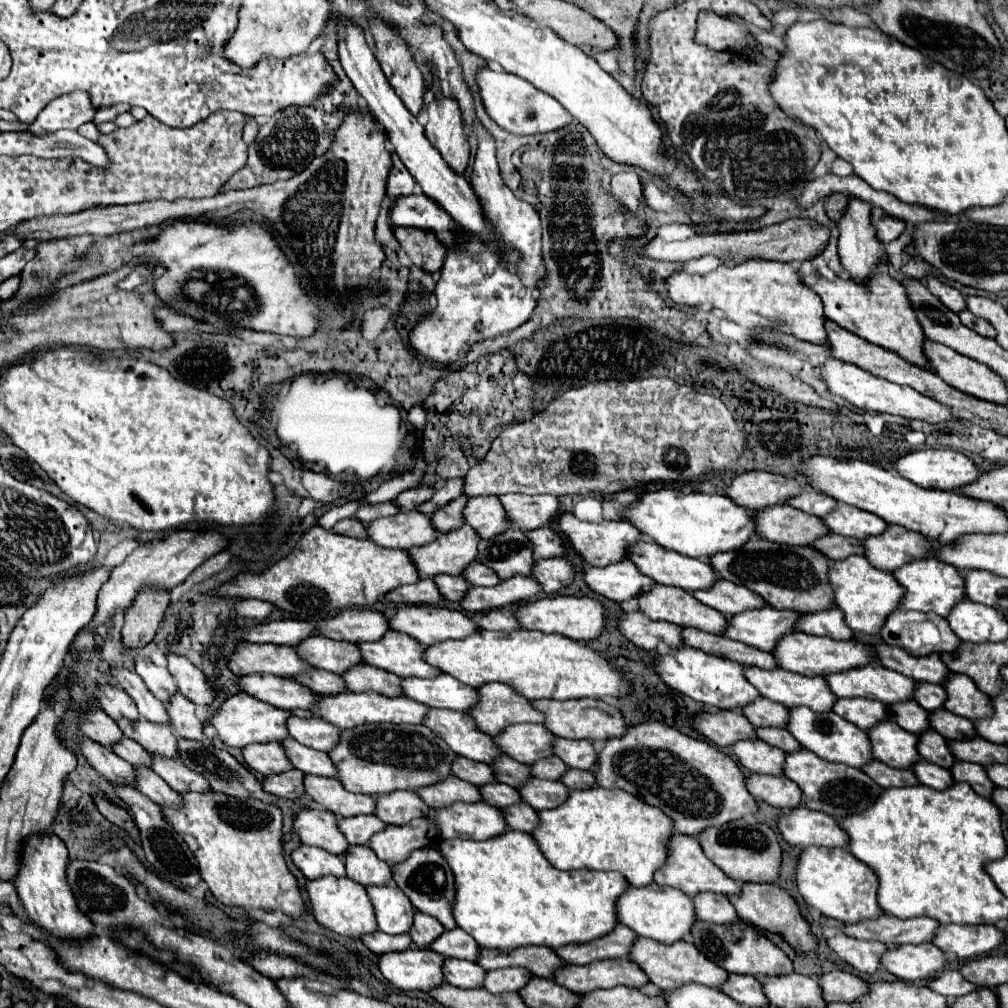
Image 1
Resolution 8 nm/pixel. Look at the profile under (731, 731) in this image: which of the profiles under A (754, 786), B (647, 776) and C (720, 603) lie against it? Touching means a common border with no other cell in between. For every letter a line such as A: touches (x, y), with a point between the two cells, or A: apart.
A: apart
B: touches (710, 742)
C: apart

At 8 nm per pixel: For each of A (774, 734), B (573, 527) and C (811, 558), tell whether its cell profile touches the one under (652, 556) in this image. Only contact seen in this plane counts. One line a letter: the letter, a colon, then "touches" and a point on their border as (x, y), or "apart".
A: apart
B: touches (631, 546)
C: touches (713, 569)

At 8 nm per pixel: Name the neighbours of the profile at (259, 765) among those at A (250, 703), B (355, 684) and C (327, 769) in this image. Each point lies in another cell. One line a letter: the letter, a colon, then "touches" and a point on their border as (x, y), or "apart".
A: touches (261, 743)
B: apart
C: touches (287, 754)

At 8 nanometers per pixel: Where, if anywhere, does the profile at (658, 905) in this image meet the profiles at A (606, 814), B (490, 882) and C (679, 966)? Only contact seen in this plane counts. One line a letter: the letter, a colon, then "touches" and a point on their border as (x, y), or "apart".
A: touches (641, 886)
B: touches (615, 904)
C: touches (660, 941)

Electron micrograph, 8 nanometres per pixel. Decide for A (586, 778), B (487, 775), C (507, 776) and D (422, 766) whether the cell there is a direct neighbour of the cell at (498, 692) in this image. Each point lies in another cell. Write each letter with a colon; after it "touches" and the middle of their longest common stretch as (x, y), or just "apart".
A: apart
B: apart
C: apart
D: apart

